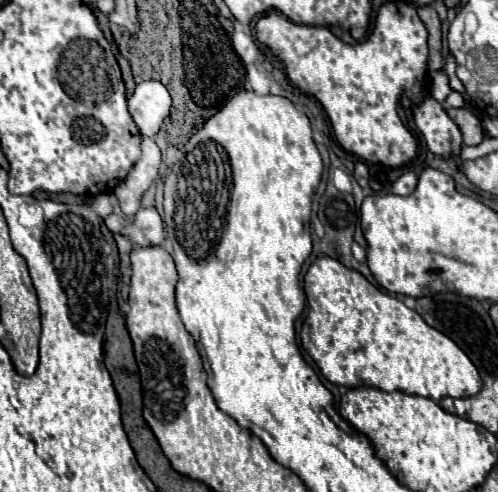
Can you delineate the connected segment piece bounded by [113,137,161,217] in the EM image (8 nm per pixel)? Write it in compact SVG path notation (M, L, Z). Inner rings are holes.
M143 137L141 141L141 159L133 165L123 183L115 187L115 197L121 205L121 211L127 217L133 217L141 206L144 192L154 183L158 176L161 153L157 143L151 137Z

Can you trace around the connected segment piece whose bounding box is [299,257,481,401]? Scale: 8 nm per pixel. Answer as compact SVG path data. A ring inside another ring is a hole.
M319 257L311 263L309 271L305 273L305 293L307 293L307 303L309 303L309 313L301 325L301 331L299 331L299 337L301 337L301 345L303 349L311 355L311 359L317 363L317 367L321 369L323 377L329 379L331 383L339 383L339 385L345 385L345 387L375 387L375 389L381 389L381 391L403 391L403 393L409 393L409 395L421 395L421 397L429 397L433 401L439 401L443 397L471 397L475 395L479 389L481 389L481 377L479 377L479 371L477 367L471 363L471 359L447 337L443 335L441 331L429 327L421 315L415 311L415 309L409 309L401 299L389 295L387 291L381 291L379 287L375 287L373 283L369 283L359 271L355 269L349 269L345 267L341 261L337 259L331 259L331 257Z

